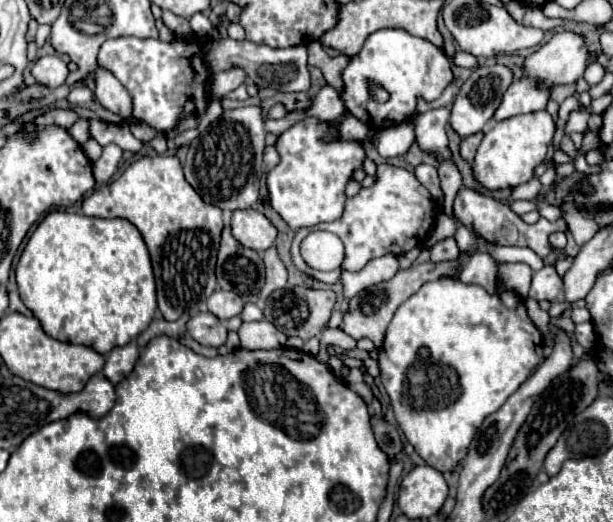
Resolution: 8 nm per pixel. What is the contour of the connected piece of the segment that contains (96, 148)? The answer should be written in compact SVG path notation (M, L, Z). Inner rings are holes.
M89 139L89 141L83 145L83 151L85 151L85 155L87 155L91 161L97 161L97 159L101 157L103 147L101 147L95 139Z

